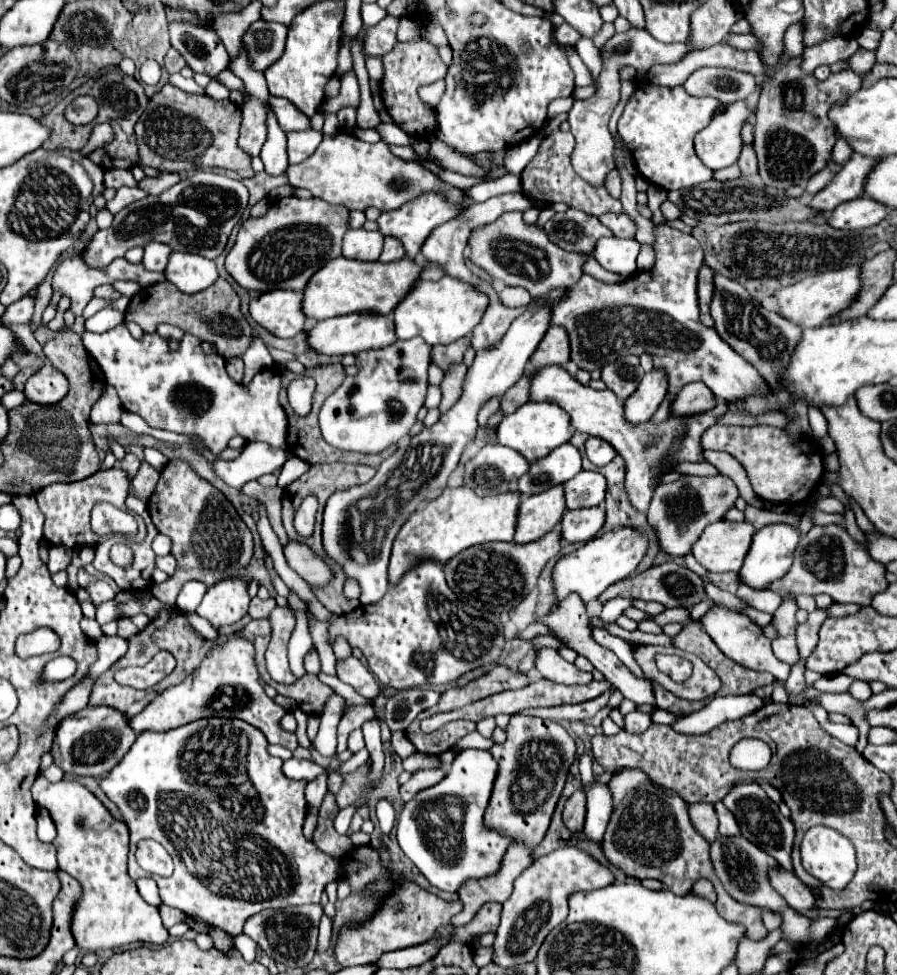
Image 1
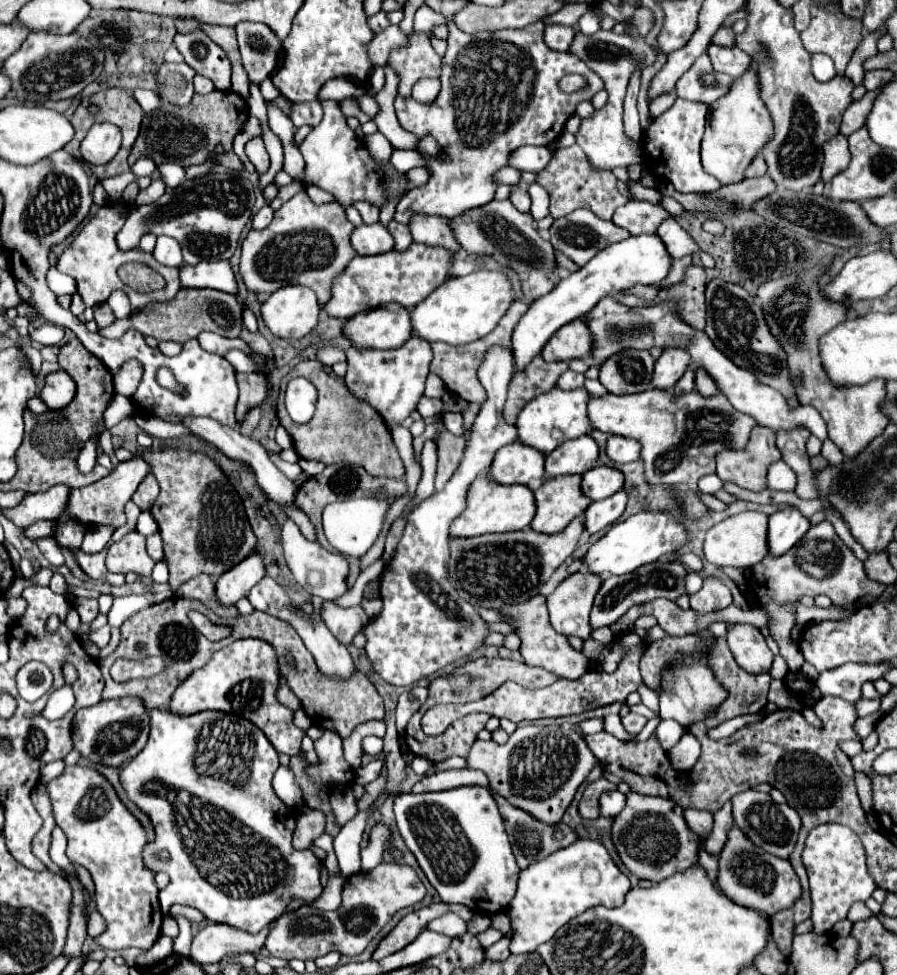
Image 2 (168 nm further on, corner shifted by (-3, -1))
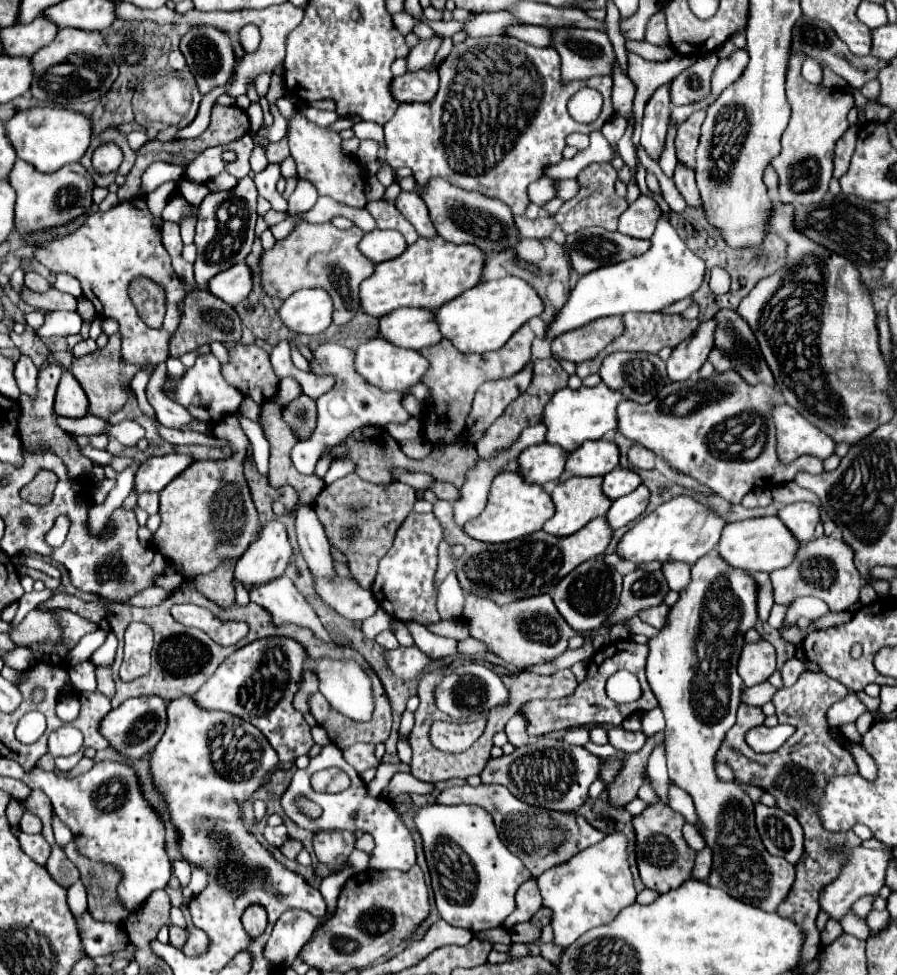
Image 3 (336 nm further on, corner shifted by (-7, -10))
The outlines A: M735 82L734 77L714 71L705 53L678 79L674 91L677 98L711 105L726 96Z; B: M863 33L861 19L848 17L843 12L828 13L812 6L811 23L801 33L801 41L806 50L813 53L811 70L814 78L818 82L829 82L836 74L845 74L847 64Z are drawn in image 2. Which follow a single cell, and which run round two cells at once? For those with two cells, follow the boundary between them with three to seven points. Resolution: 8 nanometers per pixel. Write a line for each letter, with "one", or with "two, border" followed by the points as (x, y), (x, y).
A: one
B: two, border (813, 53), (825, 53), (832, 61), (837, 73)

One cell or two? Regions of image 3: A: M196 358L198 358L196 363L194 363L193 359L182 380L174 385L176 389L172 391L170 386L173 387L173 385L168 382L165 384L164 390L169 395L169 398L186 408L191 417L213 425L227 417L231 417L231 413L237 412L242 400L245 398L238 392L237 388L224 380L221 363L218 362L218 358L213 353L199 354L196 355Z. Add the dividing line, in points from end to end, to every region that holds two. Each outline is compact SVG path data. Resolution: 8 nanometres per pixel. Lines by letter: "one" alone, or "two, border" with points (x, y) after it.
A: one

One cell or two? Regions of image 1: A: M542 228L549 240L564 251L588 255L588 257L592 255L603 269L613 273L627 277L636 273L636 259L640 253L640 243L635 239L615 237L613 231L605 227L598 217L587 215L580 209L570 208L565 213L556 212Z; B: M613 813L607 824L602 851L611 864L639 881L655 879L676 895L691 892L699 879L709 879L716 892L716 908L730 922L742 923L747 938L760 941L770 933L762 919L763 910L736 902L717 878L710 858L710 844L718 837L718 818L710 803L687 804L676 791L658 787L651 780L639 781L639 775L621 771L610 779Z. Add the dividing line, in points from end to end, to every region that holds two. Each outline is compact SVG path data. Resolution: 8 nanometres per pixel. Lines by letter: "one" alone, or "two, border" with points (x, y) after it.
A: two, border (613, 236), (602, 237), (595, 244), (592, 254)
B: two, border (688, 804), (687, 812), (690, 824), (709, 844)

